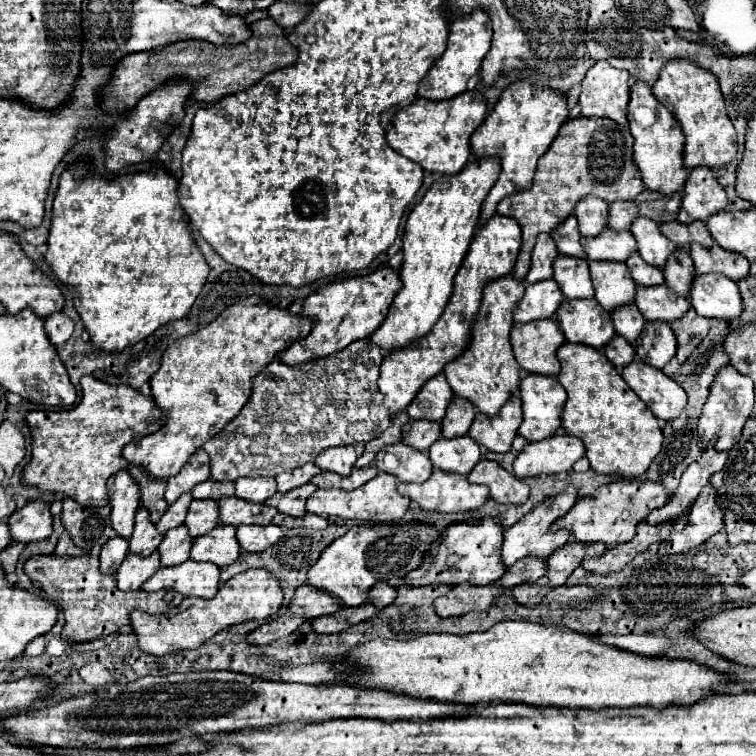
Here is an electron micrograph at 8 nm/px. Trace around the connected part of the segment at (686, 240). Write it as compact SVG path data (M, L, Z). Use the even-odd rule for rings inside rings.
M667 222L661 226L661 232L675 242L677 246L689 246L689 244L701 244L703 248L713 246L713 238L705 226L705 222L693 222L693 224L681 224L681 222Z

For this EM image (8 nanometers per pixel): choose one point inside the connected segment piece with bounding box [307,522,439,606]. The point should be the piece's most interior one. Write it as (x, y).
(353, 563)

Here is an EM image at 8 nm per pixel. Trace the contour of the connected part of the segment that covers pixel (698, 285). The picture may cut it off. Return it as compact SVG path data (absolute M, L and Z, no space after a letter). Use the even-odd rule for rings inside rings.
M721 274L695 276L689 302L703 318L729 322L739 318L743 312L743 298L737 284L729 278L723 278Z

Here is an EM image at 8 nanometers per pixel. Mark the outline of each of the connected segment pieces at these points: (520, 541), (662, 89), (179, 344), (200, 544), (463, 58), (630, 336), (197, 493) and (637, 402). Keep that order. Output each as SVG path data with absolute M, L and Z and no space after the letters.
M569 486L567 490L563 490L563 492L547 498L547 500L543 500L533 512L529 512L529 514L523 516L517 524L513 524L511 528L507 528L507 530L503 532L503 536L505 536L505 540L503 540L503 552L501 552L503 564L509 568L509 566L513 566L519 558L525 558L525 556L533 556L533 558L537 558L537 560L547 560L549 554L553 554L557 548L565 546L567 540L569 540L569 534L567 534L565 530L563 530L563 532L549 532L549 526L551 526L557 518L561 518L563 514L567 514L567 512L573 508L575 500L577 500L577 490Z
M673 60L667 62L661 70L659 80L653 84L655 98L679 120L683 134L685 134L685 150L683 150L683 164L685 168L721 168L727 166L737 154L737 134L727 116L725 100L719 90L717 78L695 66L687 60Z
M253 295L227 308L215 322L199 332L167 346L159 370L151 376L151 396L165 422L159 432L127 444L123 458L131 466L143 468L151 480L175 476L191 454L239 414L249 400L251 378L257 376L277 352L305 338L311 332L311 324L311 320L269 306L261 297Z
M215 526L205 536L195 538L191 546L191 558L197 562L213 562L217 566L233 564L239 558L239 542L235 540L235 526Z
M473 10L471 16L463 16L451 24L449 42L445 52L433 62L427 76L419 82L419 96L427 100L447 100L467 90L467 82L473 74L479 72L483 56L489 52L491 46L491 22L489 16L481 10Z
M635 304L621 306L615 312L611 312L611 320L613 320L617 334L623 336L627 342L635 342L639 338L639 334L643 334L645 324L647 324Z
M205 480L203 484L195 486L191 490L195 500L219 500L223 496L233 496L235 488L231 482L215 482L215 480Z
M565 342L557 350L557 358L561 362L559 382L569 394L561 424L567 434L583 440L591 468L597 474L619 476L625 480L643 476L663 444L663 432L657 418L643 406L643 400L627 386L603 352L593 350L591 346Z

